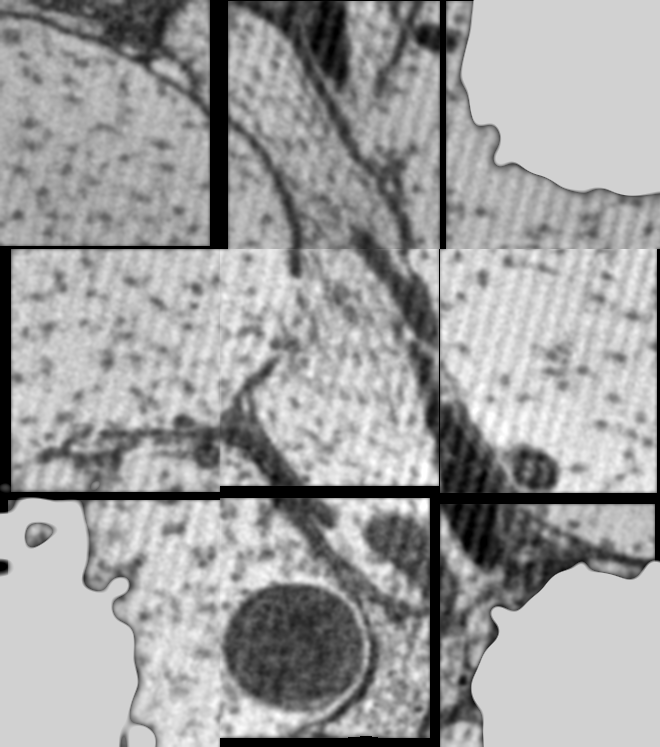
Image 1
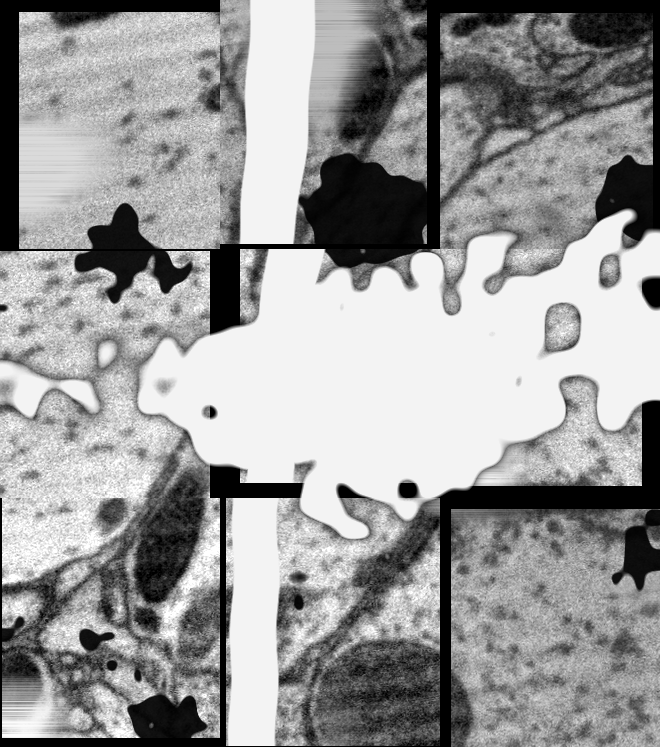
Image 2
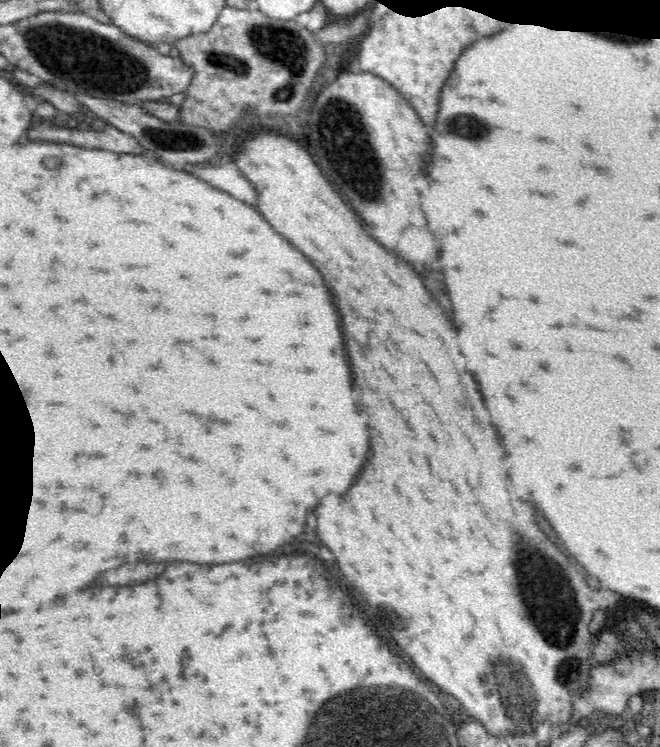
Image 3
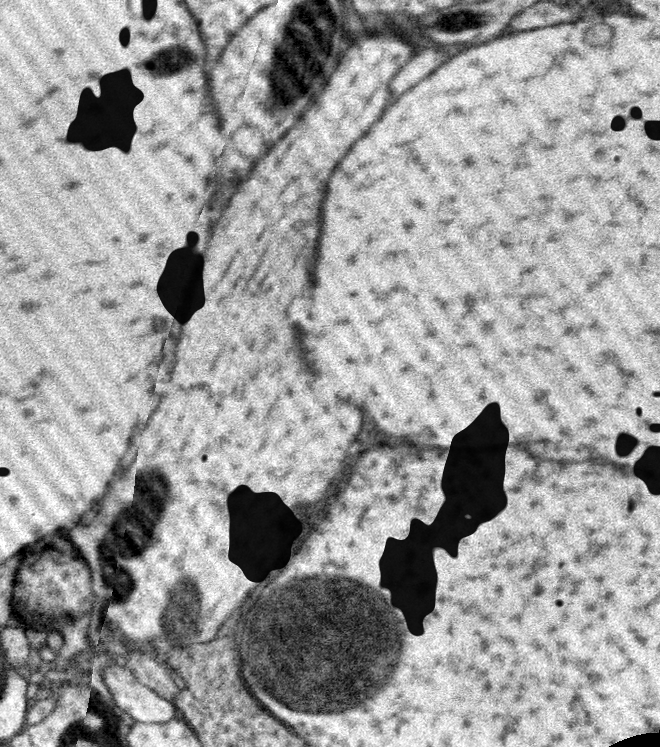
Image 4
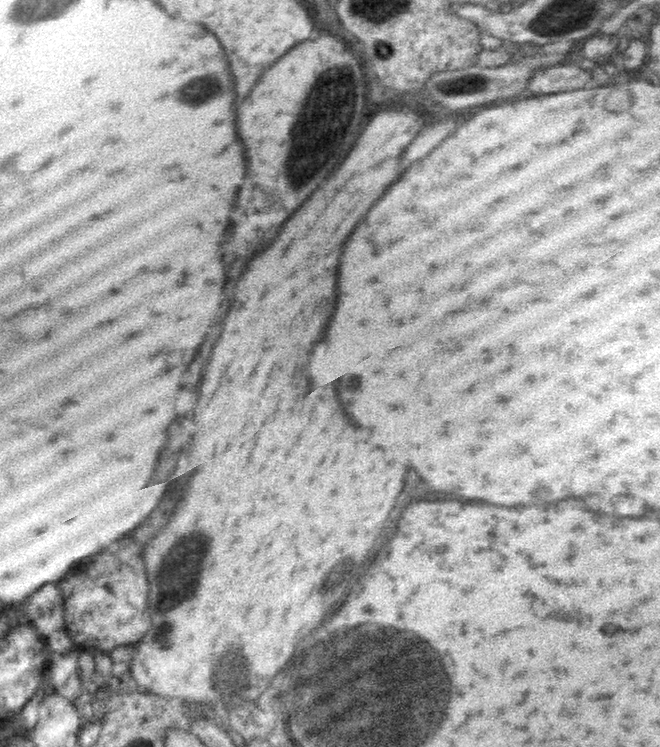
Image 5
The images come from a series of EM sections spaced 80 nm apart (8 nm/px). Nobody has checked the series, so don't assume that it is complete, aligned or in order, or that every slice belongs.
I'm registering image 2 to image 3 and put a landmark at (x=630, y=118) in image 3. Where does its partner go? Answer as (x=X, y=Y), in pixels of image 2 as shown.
(x=75, y=99)

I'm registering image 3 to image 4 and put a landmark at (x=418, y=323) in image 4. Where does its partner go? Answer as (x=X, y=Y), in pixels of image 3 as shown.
(x=260, y=436)

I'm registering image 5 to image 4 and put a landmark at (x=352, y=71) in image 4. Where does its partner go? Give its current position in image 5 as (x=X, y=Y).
(x=378, y=135)

